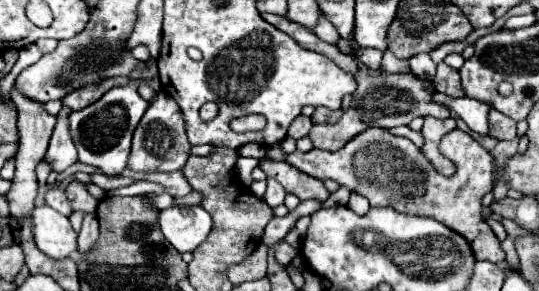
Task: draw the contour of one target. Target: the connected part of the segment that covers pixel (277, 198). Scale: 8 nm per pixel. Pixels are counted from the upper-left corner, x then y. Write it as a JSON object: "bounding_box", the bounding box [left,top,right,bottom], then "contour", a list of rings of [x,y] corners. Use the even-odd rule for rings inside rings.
{"bounding_box":[264,178,286,208],"contour":[[[268,178],[268,190],[266,190],[266,194],[264,194],[264,202],[266,202],[268,206],[276,208],[276,206],[284,204],[284,196],[286,196],[284,188],[282,188],[274,178]]]}

